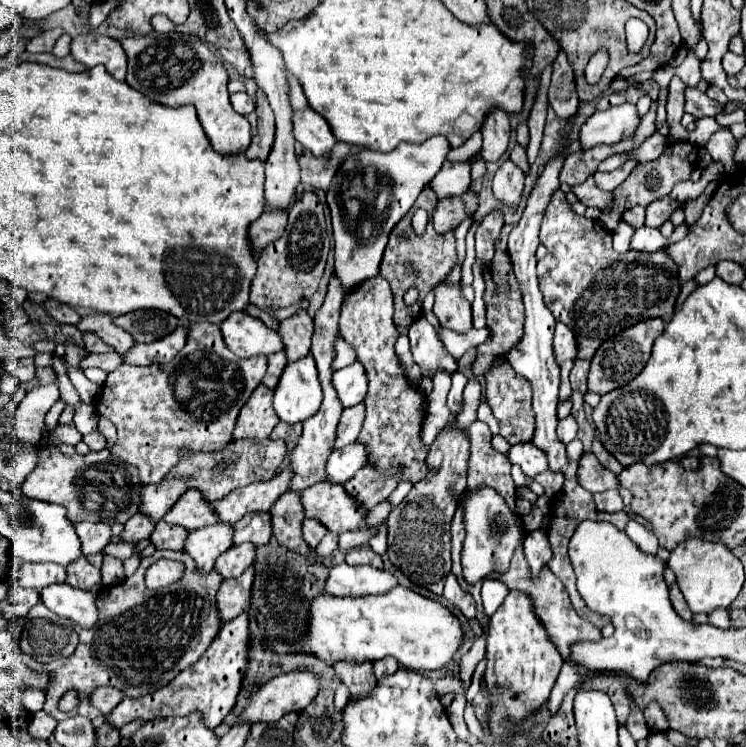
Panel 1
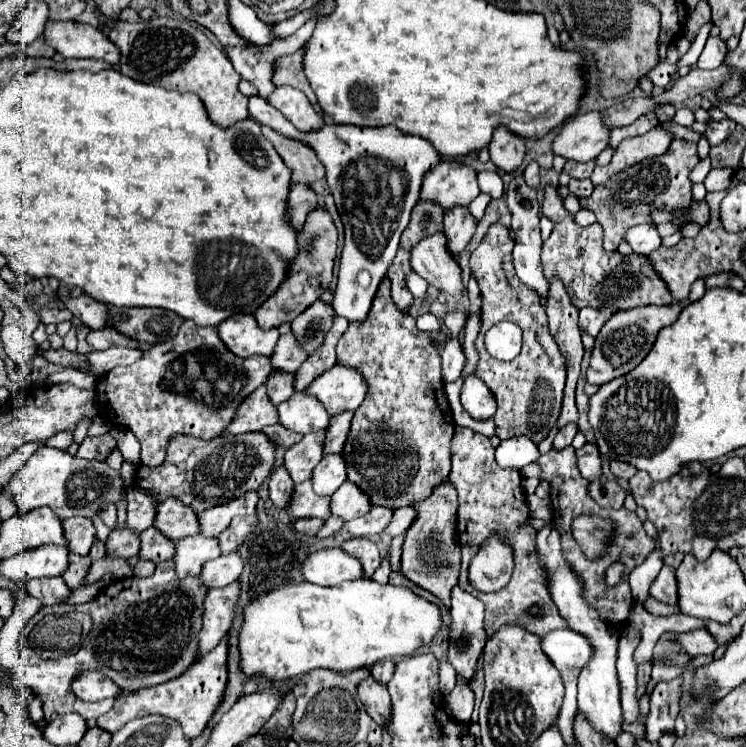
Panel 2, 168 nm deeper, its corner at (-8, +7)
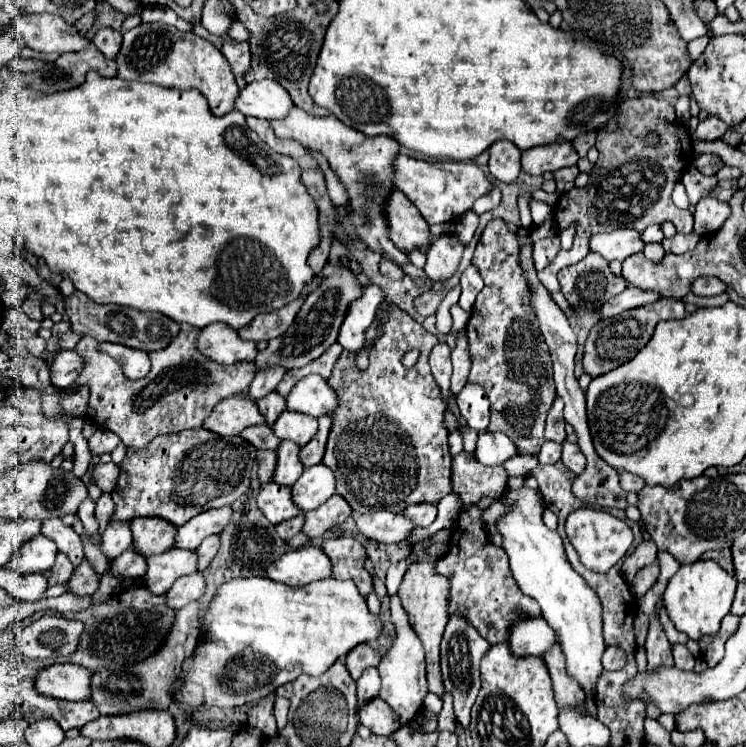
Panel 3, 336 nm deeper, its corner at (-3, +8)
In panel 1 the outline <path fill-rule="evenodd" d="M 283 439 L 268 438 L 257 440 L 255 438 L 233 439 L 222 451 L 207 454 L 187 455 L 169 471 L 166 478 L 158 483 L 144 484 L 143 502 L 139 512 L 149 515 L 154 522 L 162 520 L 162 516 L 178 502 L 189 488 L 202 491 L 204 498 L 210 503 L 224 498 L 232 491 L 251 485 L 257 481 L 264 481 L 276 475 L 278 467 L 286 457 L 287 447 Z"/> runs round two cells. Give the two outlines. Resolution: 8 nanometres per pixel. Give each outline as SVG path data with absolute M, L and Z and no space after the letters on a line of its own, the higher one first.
M233 439L222 451L187 455L185 459L180 460L179 465L175 465L169 471L166 478L179 478L182 476L191 478L189 488L202 491L204 498L207 498L210 503L215 503L236 489L247 487L247 485L257 481L270 479L273 475L276 475L278 467L282 465L284 457L287 455L286 446L283 439Z
M164 478L158 483L144 484L143 502L139 512L149 515L154 522L162 520L162 516L178 502L181 495L189 489L191 478Z

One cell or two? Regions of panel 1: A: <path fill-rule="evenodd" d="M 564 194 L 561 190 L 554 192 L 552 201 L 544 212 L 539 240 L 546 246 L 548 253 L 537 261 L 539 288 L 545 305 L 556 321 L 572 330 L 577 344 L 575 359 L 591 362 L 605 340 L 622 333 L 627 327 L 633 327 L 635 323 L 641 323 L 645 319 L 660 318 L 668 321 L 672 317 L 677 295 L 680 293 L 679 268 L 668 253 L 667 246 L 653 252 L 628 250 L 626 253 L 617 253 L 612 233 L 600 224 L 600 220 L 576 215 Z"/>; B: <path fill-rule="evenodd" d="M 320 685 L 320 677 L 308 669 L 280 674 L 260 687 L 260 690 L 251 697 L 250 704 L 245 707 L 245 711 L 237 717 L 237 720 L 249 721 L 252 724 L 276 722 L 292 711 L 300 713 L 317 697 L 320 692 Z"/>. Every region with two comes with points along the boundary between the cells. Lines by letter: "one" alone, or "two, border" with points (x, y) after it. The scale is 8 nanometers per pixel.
A: one
B: one

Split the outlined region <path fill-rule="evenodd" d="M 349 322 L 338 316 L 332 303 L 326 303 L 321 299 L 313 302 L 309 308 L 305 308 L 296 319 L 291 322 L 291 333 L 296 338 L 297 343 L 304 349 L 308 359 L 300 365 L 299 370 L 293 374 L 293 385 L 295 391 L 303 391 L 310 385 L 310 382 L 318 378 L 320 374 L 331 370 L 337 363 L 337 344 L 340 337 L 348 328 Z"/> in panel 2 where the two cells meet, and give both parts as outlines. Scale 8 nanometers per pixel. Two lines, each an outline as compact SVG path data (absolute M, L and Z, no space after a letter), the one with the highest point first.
M319 299L291 322L291 333L304 349L305 355L312 356L323 346L336 315L332 303Z
M336 315L333 320L332 328L328 331L328 335L324 339L323 346L318 348L315 354L309 356L308 359L300 365L299 370L293 374L293 385L295 391L303 391L310 385L310 382L318 378L320 374L331 370L337 363L337 344L340 337L348 328L349 322Z

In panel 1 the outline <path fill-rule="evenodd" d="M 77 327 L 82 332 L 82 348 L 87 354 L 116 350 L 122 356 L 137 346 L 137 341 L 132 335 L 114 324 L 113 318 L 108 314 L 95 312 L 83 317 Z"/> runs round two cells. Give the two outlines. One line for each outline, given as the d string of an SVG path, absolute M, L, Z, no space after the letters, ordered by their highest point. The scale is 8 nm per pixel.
M95 312L93 315L83 317L77 327L80 332L96 333L104 343L112 346L113 350L116 350L121 356L128 354L132 347L137 346L137 341L132 338L132 335L114 324L113 318L108 314Z
M92 331L82 332L82 341L82 348L84 348L87 354L108 353L113 350L112 346L108 346L107 343L104 343L104 341Z

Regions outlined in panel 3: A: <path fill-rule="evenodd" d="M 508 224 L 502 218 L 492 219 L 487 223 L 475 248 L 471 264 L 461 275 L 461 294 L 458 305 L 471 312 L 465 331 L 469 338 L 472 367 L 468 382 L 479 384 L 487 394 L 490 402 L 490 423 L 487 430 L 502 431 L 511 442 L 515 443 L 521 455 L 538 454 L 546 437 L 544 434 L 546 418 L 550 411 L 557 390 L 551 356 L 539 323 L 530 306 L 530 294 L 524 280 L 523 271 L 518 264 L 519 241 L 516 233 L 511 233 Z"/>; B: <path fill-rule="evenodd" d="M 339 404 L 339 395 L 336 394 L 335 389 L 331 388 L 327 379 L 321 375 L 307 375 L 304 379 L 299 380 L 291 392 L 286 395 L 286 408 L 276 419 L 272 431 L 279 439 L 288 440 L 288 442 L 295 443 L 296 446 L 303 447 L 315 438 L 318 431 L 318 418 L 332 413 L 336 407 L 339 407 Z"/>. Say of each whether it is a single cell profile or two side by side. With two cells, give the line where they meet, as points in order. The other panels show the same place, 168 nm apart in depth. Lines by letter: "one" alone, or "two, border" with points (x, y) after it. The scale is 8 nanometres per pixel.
A: two, border (472, 263), (483, 281), (483, 286), (476, 294), (471, 312)
B: two, border (286, 408), (310, 414), (317, 418)

